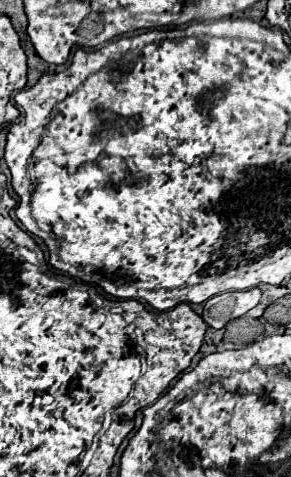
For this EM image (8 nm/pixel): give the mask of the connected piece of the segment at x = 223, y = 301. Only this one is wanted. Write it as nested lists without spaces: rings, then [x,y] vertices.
[[[259,288],[249,290],[231,290],[221,292],[205,302],[203,308],[203,320],[213,328],[223,328],[229,320],[243,316],[251,308],[255,308],[261,300]]]

